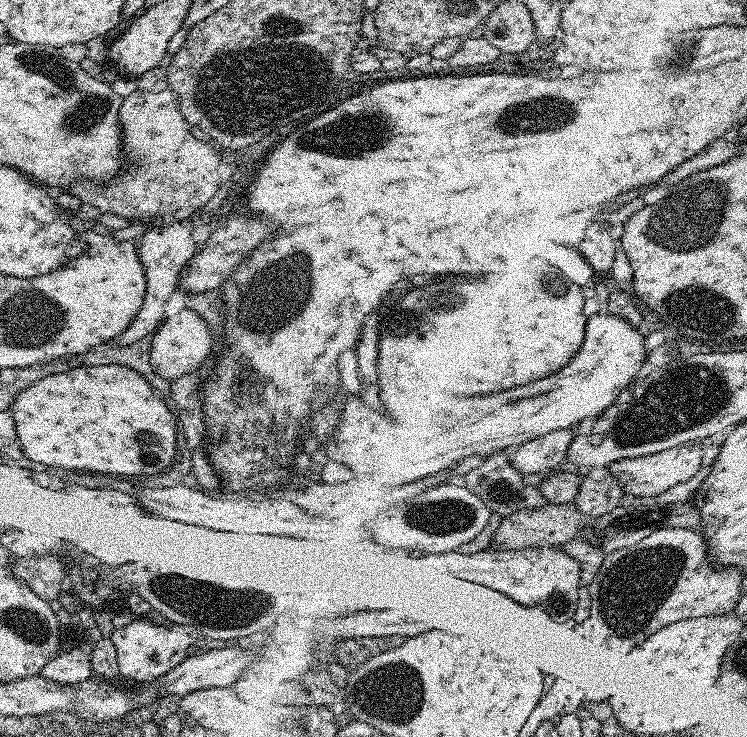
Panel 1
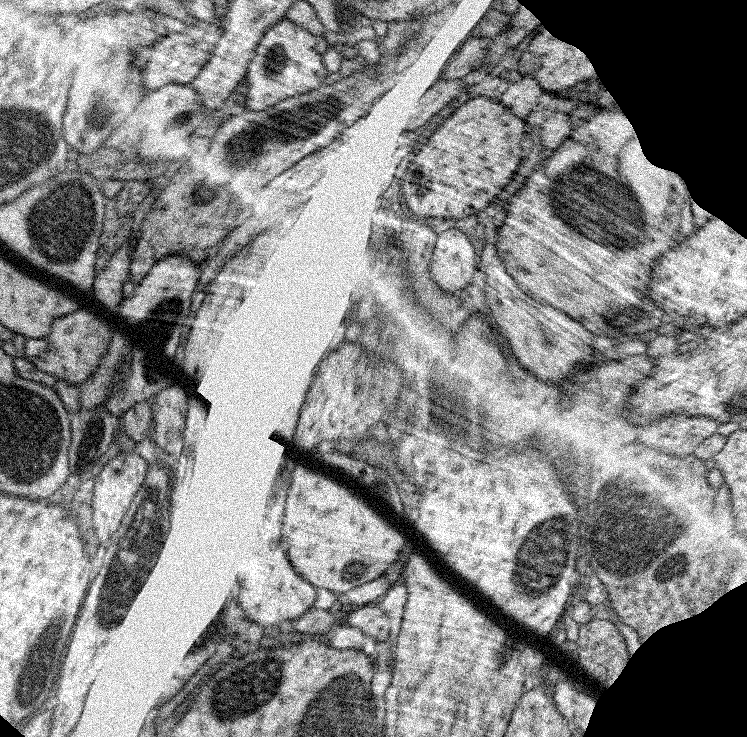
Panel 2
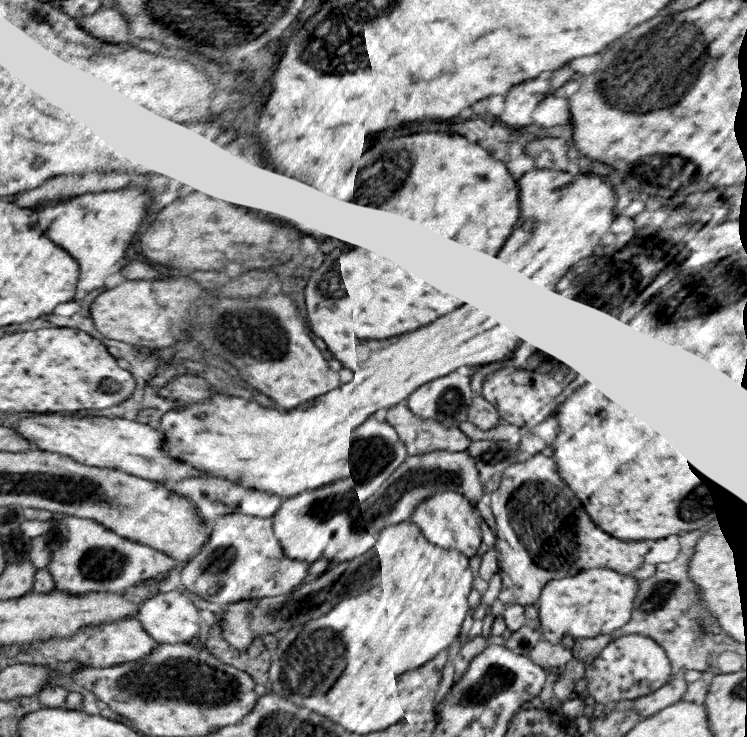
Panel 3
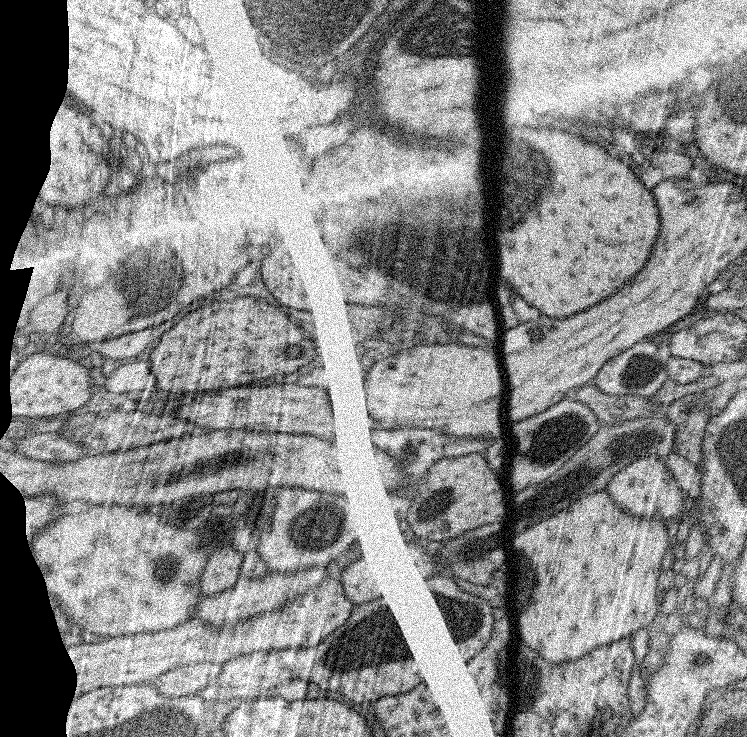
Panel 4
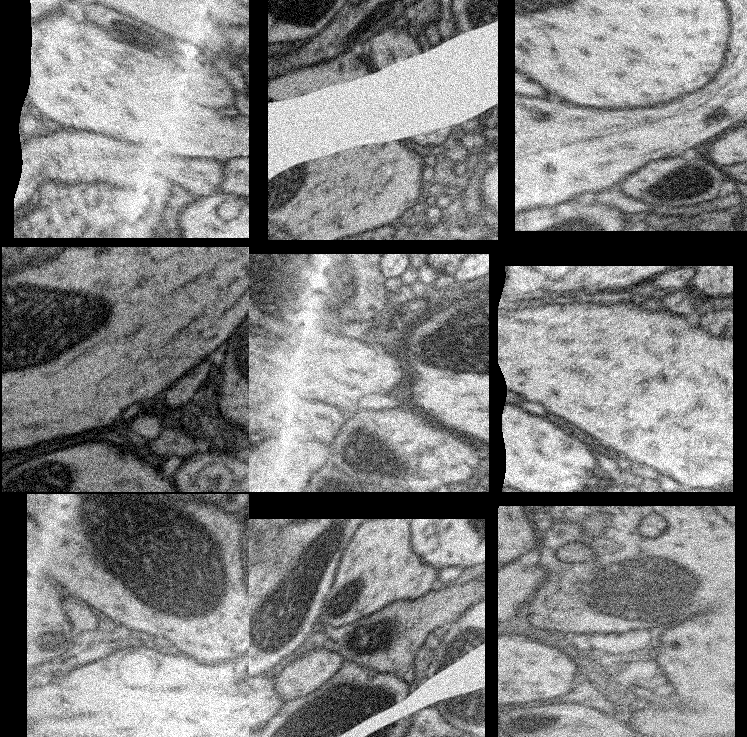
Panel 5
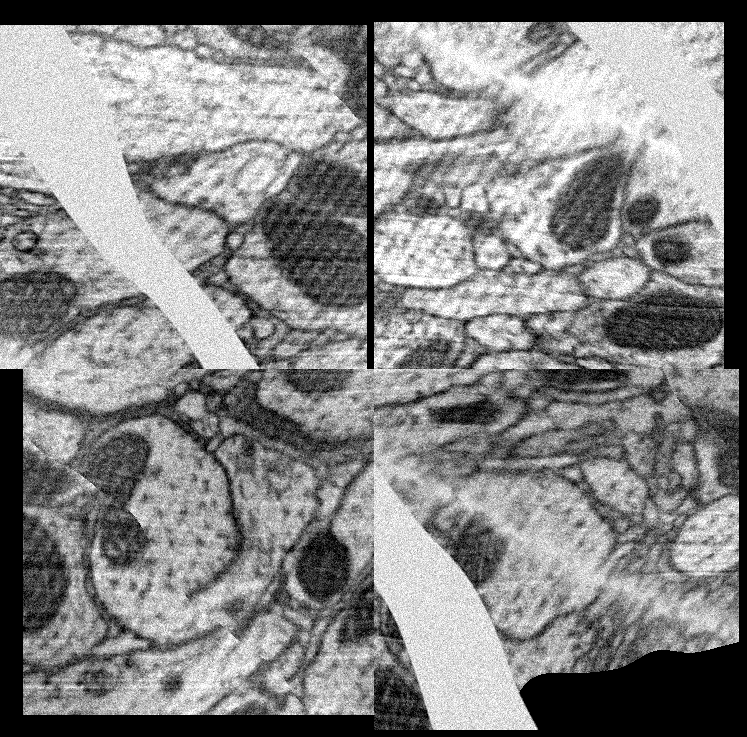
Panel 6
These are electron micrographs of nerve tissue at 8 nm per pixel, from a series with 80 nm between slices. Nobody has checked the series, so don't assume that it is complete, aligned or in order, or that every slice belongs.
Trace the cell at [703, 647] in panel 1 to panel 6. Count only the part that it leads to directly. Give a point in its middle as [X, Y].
[717, 538]

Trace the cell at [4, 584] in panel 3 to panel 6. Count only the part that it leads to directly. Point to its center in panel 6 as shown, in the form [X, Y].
[493, 253]

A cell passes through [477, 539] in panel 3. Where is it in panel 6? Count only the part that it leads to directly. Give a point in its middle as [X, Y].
[618, 488]

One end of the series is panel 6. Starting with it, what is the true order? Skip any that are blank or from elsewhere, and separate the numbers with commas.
6, 5, 4, 3, 2, 1

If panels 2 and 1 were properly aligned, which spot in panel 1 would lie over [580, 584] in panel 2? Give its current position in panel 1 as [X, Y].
[364, 84]

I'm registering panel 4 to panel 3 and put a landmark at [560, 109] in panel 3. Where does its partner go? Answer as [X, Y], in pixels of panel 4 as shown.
[685, 127]

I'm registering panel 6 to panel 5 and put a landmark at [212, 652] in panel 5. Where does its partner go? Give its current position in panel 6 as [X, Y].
[63, 661]

